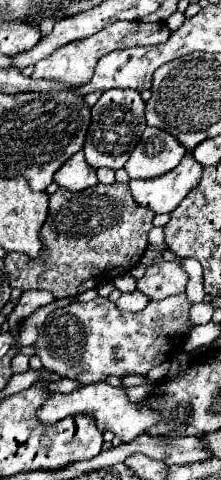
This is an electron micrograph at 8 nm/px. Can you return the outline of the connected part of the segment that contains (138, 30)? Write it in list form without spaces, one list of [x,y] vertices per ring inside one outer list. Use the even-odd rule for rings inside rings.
[[[116,21],[108,27],[104,27],[102,31],[98,31],[92,37],[80,39],[80,41],[72,41],[64,47],[58,47],[52,55],[48,55],[46,59],[38,61],[34,67],[32,77],[34,79],[56,79],[60,83],[66,85],[84,85],[88,83],[88,77],[92,77],[94,65],[96,61],[106,55],[112,53],[116,49],[128,49],[128,47],[136,47],[136,45],[156,45],[156,43],[164,43],[170,37],[170,29],[164,23],[144,23],[144,21]]]

